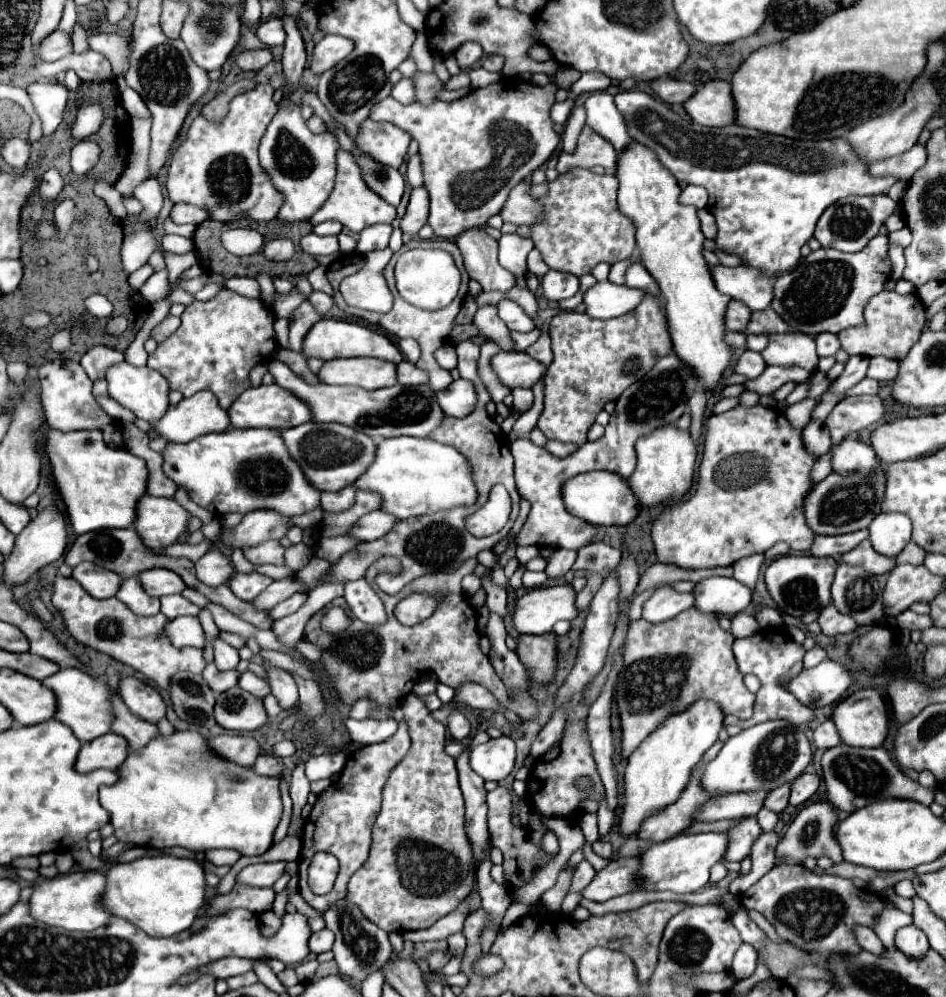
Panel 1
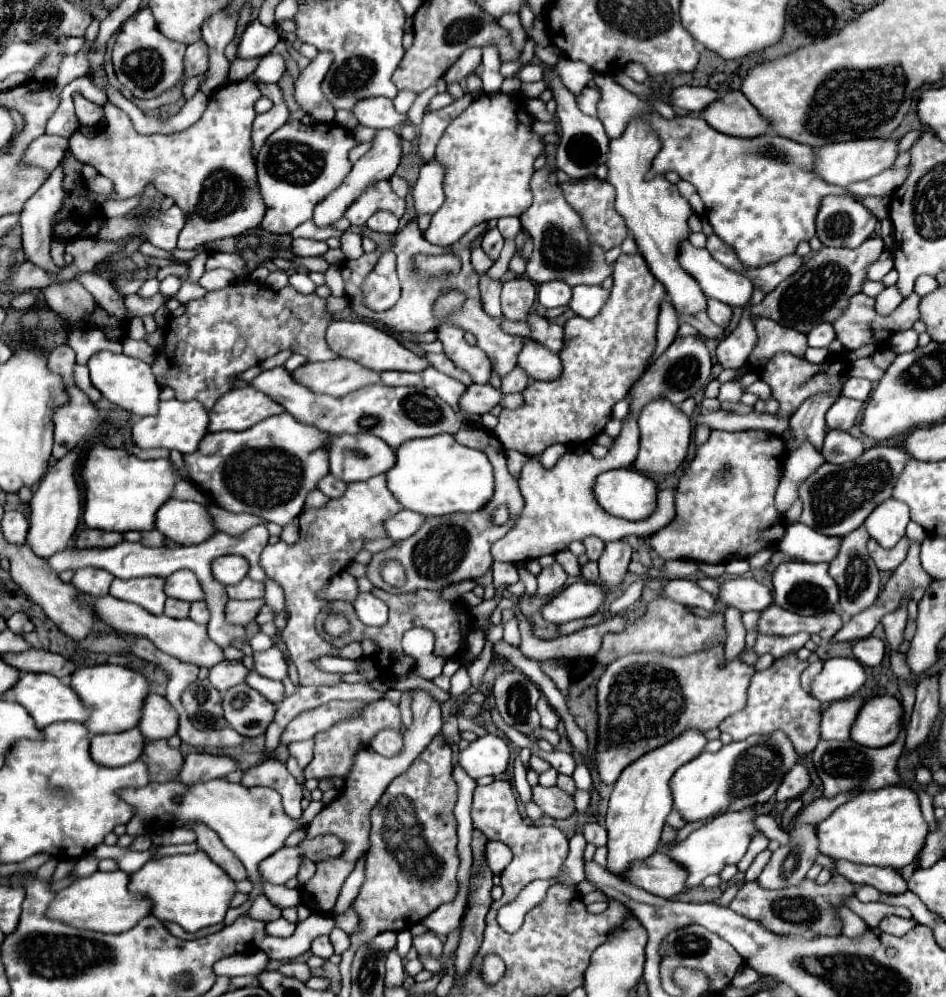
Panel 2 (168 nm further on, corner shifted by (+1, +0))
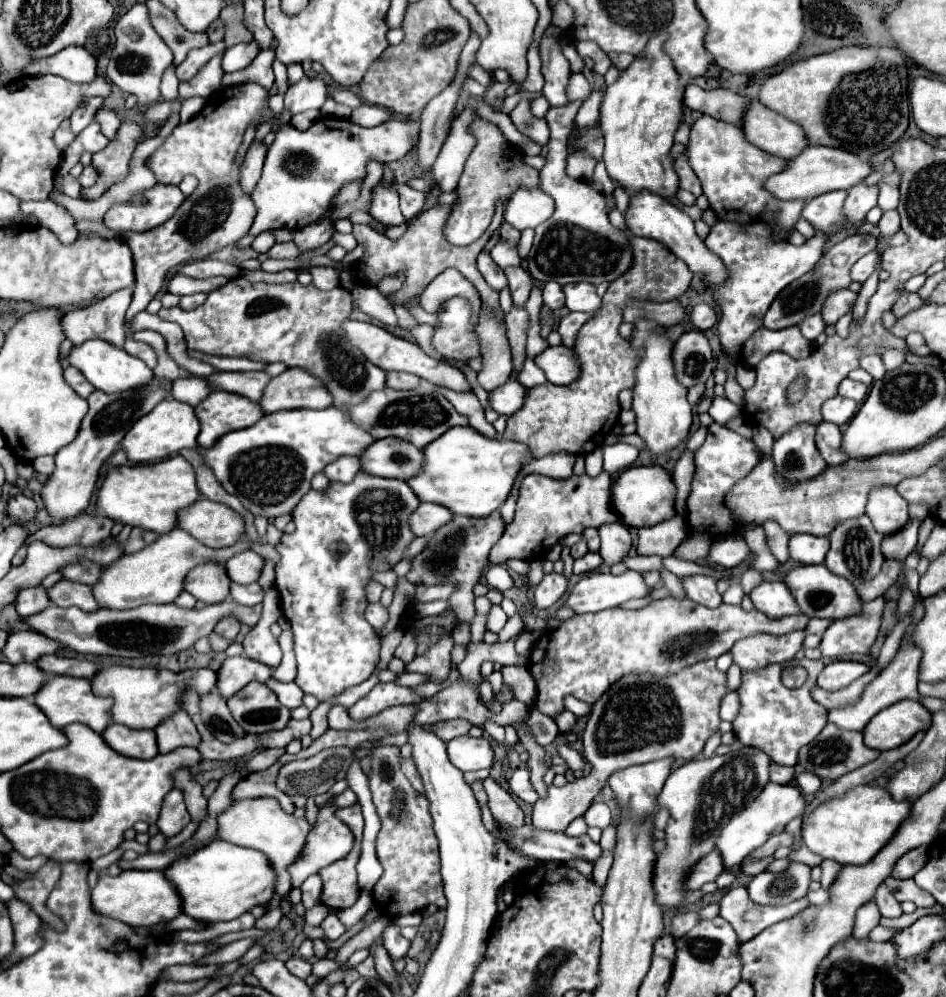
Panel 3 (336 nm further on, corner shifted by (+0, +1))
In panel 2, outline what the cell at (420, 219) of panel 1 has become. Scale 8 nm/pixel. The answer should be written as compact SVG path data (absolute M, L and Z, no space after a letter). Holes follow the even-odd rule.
M432 159L420 169L420 177L414 187L414 203L418 215L436 213L444 203L444 165Z

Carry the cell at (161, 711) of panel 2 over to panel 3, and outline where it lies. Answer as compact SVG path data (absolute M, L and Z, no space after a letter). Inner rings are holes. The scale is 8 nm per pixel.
M177 710L165 722L161 722L155 728L155 734L157 734L157 746L161 754L171 752L173 748L179 748L179 746L199 744L199 732L183 710Z

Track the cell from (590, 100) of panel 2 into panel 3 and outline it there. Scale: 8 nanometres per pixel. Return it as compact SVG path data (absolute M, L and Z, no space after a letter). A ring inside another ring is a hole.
M579 72L579 74L571 74L569 80L569 100L587 100L591 94L591 84L589 80Z

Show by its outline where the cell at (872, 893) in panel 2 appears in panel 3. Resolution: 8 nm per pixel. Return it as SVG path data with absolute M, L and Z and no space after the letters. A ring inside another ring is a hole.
M873 900L865 902L859 910L857 910L857 918L855 918L855 928L853 928L853 936L857 938L865 938L869 936L869 932L879 924L881 914L879 908Z

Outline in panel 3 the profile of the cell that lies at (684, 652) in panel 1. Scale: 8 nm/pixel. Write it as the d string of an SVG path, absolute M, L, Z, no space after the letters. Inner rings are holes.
M715 660L697 662L689 668L679 670L677 674L669 674L669 676L653 676L649 672L621 676L591 706L591 714L587 718L587 728L583 732L583 756L591 764L591 774L585 778L577 778L575 782L567 782L562 787L549 786L547 796L543 800L537 800L537 804L533 806L533 826L537 830L565 832L565 828L575 818L585 814L585 810L589 808L593 798L603 790L603 786L609 782L609 776L617 770L623 770L623 768L629 768L635 764L661 760L667 756L673 756L677 760L695 758L703 750L707 738L717 730L719 704L727 692L731 692L727 688L727 674L717 670Z

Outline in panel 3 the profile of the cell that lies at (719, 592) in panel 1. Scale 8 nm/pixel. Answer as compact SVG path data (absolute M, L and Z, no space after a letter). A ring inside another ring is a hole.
M763 582L749 592L749 598L753 606L769 618L781 618L801 612L793 600L793 594L789 592L789 588L785 588L783 582Z

